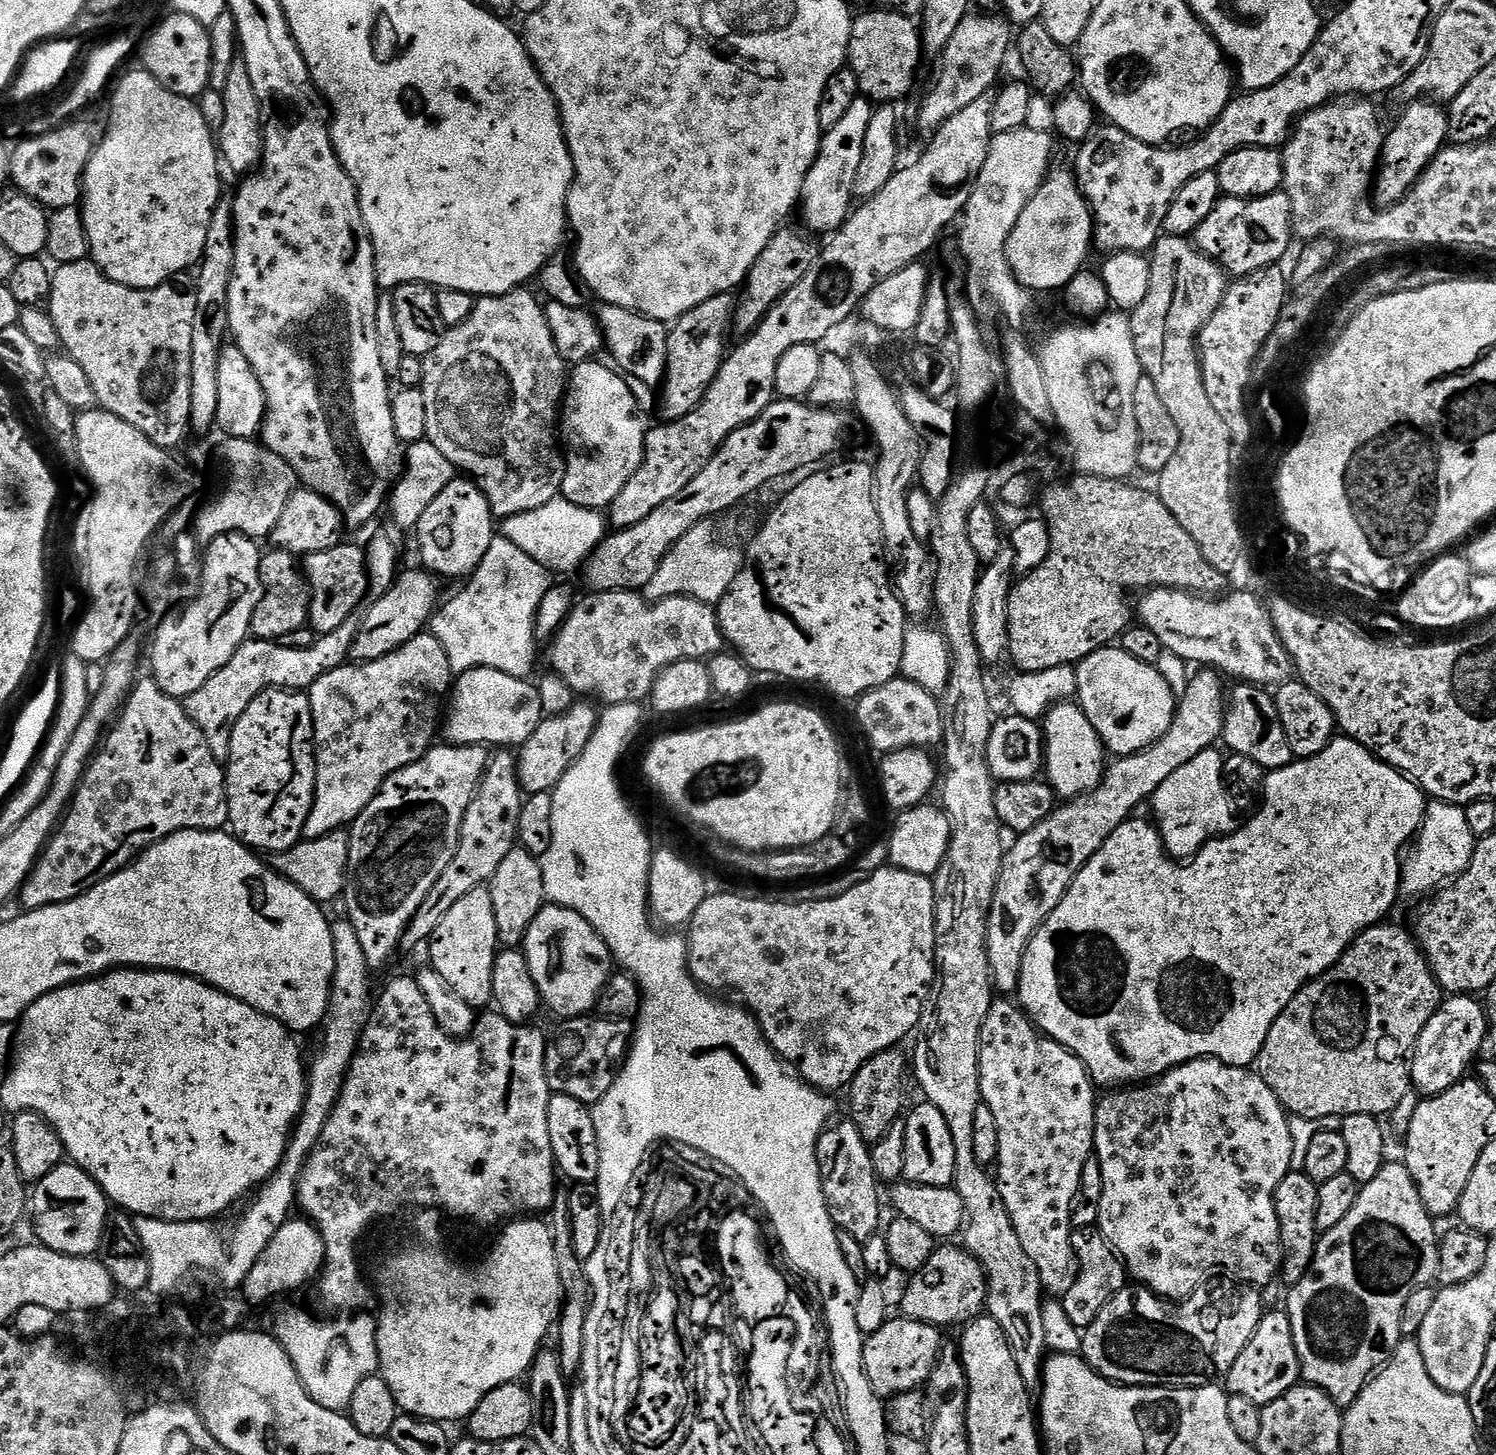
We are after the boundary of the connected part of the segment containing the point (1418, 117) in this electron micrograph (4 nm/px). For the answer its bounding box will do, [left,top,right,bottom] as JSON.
[1374,98,1449,206]

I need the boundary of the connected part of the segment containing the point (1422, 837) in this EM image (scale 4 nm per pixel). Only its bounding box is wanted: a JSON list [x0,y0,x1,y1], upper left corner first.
[1400,800,1478,897]

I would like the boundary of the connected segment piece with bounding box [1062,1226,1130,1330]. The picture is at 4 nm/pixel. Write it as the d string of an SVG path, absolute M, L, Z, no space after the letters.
M1099 1227L1081 1228L1072 1233L1072 1249L1078 1262L1078 1278L1074 1286L1062 1297L1069 1322L1078 1329L1086 1329L1092 1325L1094 1318L1102 1314L1102 1306L1110 1302L1129 1283L1130 1277L1125 1269L1124 1261L1116 1255L1108 1245L1108 1239L1100 1233Z

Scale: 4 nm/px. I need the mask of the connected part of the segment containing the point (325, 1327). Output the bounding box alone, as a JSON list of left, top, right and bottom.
[270,1308,379,1413]

